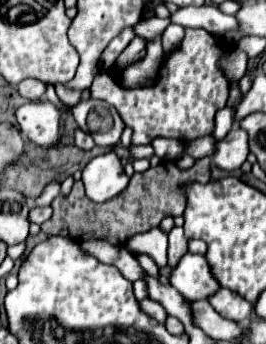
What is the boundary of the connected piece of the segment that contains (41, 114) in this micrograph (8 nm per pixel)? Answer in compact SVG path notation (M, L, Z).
M46 99L28 101L16 111L22 137L30 139L36 145L54 145L58 143L60 111Z

